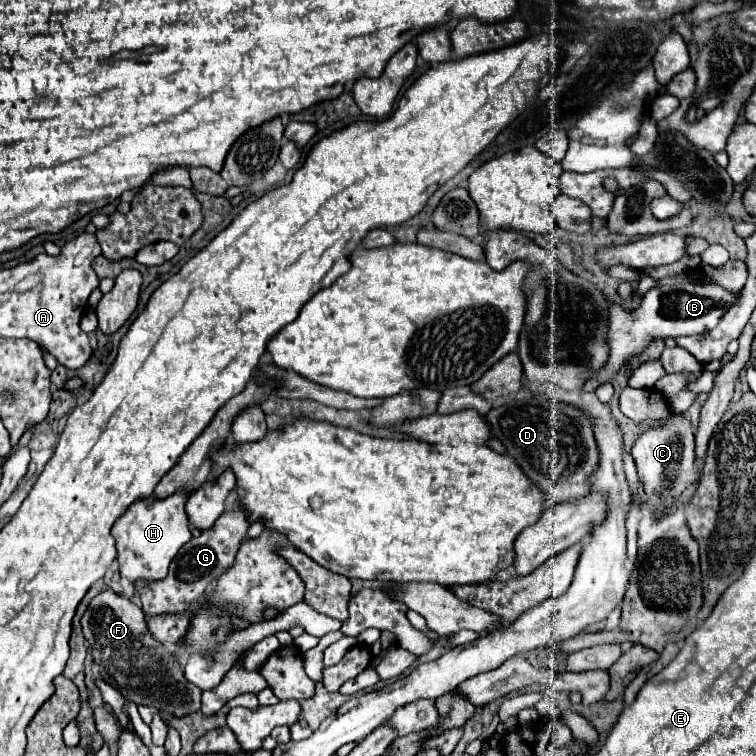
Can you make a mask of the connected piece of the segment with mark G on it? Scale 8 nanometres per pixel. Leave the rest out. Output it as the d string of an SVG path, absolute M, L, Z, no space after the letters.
M237 505L233 511L225 511L213 527L205 529L199 537L193 537L183 549L175 555L169 567L169 575L161 581L135 581L135 597L141 601L145 615L163 615L163 613L183 613L193 607L193 603L205 593L207 585L217 579L225 569L233 565L239 545L243 543L249 531L249 513Z

